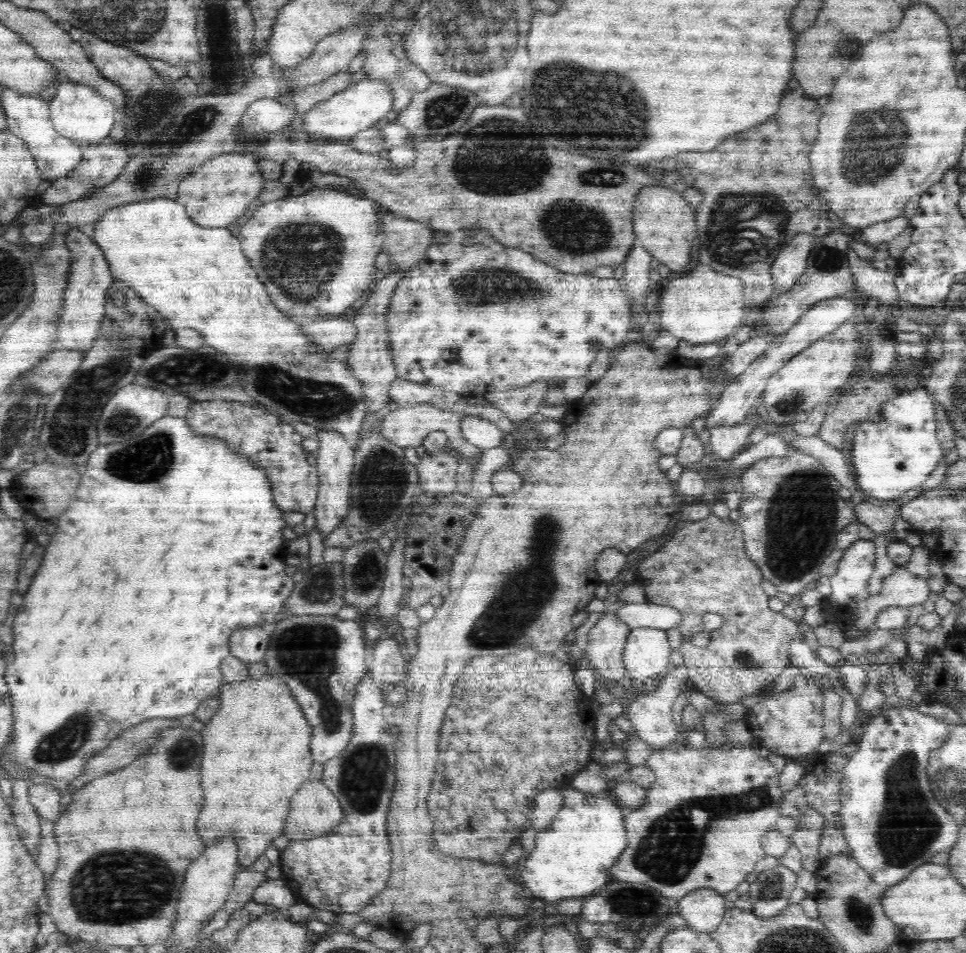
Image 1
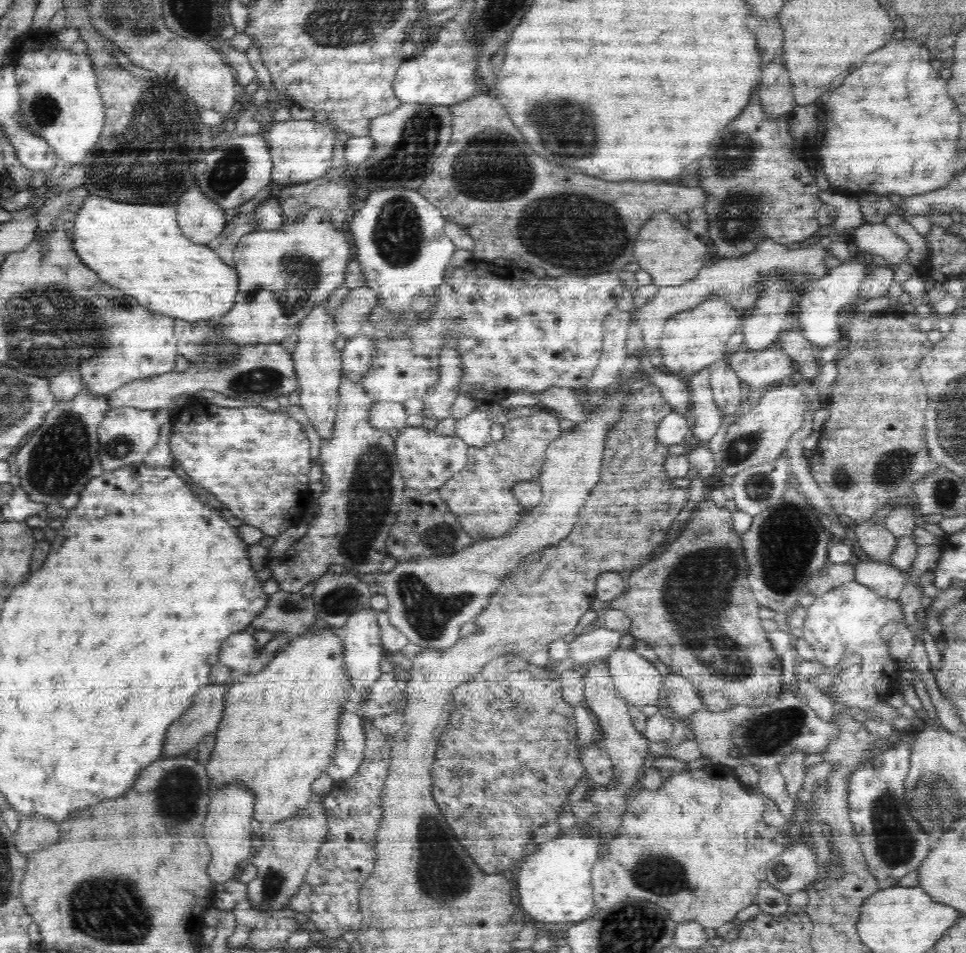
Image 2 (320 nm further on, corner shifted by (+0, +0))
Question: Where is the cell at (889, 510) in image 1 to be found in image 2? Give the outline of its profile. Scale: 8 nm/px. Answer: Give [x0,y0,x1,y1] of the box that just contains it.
[809,306,938,522]

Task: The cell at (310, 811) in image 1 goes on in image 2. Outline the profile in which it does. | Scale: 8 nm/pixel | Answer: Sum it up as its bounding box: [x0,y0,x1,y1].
[247,793,330,912]

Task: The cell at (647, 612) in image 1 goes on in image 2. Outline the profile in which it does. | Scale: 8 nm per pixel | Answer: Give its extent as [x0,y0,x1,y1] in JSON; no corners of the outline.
[568,628,625,669]

